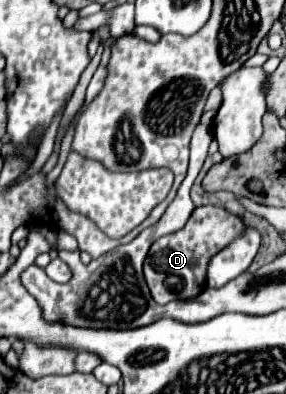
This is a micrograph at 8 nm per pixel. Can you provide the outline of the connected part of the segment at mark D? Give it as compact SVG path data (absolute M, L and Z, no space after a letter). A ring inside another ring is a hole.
M199 206L193 210L189 222L167 236L161 236L153 242L149 248L149 254L143 264L145 282L151 290L151 296L157 304L167 304L171 300L187 300L195 298L205 288L205 276L207 276L207 264L209 260L229 244L229 240L235 240L243 232L245 224L239 216L227 212L221 206Z

